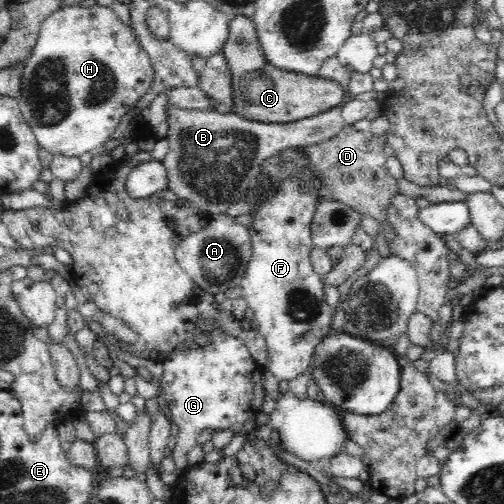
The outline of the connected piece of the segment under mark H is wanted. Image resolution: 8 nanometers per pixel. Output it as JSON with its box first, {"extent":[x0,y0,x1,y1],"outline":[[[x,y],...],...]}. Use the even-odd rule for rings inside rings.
{"extent":[17,3,154,158],"outline":[[[76,3],[59,8],[43,20],[36,44],[25,60],[17,99],[40,148],[53,156],[78,158],[84,152],[93,154],[106,144],[120,126],[122,116],[146,94],[152,80],[154,67],[150,55],[139,42],[133,27],[124,24],[112,7],[98,4],[86,7]]]}

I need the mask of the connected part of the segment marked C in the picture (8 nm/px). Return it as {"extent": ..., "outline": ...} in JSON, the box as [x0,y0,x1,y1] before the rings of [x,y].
{"extent":[221,15,347,123],"outline":[[[236,15],[231,19],[221,54],[224,55],[233,90],[232,110],[245,119],[261,123],[295,123],[343,104],[347,99],[344,87],[330,79],[322,79],[317,74],[310,76],[277,70],[265,62],[256,27],[246,15]]]}

